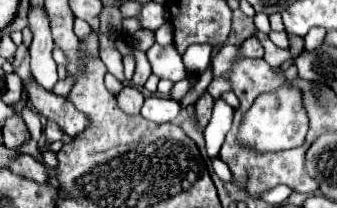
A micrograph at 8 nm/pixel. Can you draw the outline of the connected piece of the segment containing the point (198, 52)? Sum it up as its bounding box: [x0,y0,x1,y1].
[183,45,211,73]

